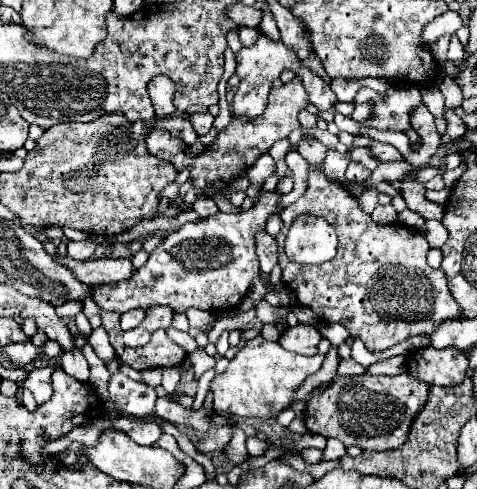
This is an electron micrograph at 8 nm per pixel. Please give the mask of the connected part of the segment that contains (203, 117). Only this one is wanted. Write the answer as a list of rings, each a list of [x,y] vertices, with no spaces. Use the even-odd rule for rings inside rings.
[[[205,112],[205,114],[191,114],[189,120],[191,120],[191,124],[193,124],[193,128],[195,128],[195,132],[199,136],[207,134],[211,130],[211,126],[213,126],[213,116],[209,112]]]

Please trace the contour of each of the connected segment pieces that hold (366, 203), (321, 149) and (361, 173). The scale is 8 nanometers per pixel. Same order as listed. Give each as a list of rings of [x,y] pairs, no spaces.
[[[367,190],[361,198],[359,198],[359,206],[361,206],[361,210],[365,212],[365,214],[371,214],[373,210],[375,210],[375,206],[377,206],[377,190]]]
[[[313,140],[313,142],[301,142],[297,152],[309,162],[309,164],[321,164],[323,158],[325,158],[325,152],[327,152],[327,146],[321,144],[319,140]]]
[[[351,162],[347,168],[347,180],[349,182],[365,182],[369,176],[371,176],[371,172],[367,168],[363,168],[361,164]]]

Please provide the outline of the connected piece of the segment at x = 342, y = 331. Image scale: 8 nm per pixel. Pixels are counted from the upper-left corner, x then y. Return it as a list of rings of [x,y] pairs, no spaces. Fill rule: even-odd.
[[[327,323],[320,328],[320,333],[336,347],[350,337],[348,330],[339,323]]]

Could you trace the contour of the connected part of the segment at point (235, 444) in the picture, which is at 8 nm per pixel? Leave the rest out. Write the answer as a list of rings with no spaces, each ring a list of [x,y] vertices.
[[[235,428],[233,438],[231,438],[229,446],[227,446],[227,454],[229,454],[229,460],[233,464],[241,464],[241,462],[245,462],[249,458],[247,448],[245,448],[245,440],[247,440],[247,434],[241,428]]]

